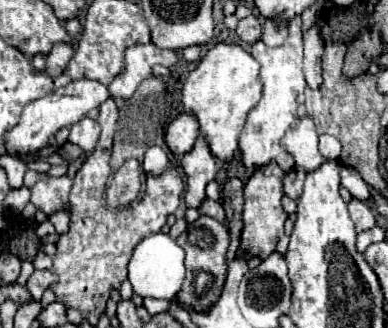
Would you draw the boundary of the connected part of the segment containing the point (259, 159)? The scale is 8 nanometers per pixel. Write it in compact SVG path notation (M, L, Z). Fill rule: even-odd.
M296 16L288 26L288 38L278 48L268 48L264 42L256 42L252 46L252 56L260 64L260 78L262 78L262 100L254 110L250 110L248 120L244 124L244 130L240 134L240 154L242 164L246 168L264 166L270 160L276 160L276 164L290 172L294 168L294 158L280 146L282 136L296 120L296 96L304 92L306 80L302 74L302 20Z

